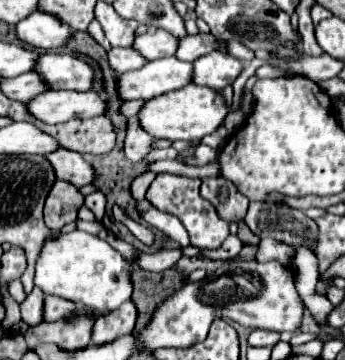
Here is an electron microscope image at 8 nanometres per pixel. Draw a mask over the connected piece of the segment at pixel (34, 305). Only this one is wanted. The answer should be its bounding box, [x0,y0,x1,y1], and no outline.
[20,290,44,326]

